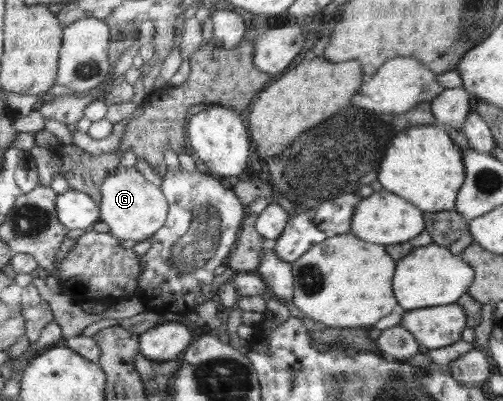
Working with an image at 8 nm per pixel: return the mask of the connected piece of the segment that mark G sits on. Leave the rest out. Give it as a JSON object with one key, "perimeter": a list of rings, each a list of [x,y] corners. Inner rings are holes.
{"perimeter":[[[119,167],[117,172],[106,177],[102,183],[102,221],[109,226],[109,233],[118,240],[132,239],[139,242],[149,239],[169,215],[169,202],[157,185],[147,181],[141,172],[134,167]]]}

